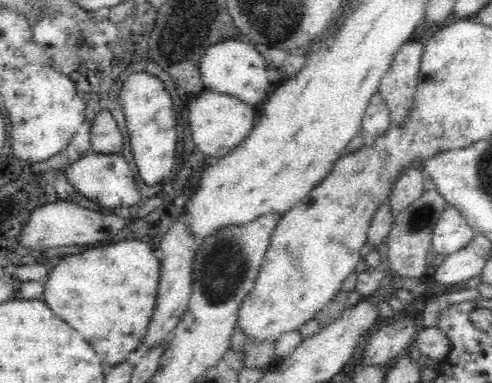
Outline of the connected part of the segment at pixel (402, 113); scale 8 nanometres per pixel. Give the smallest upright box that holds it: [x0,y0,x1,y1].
[378,39,426,125]

